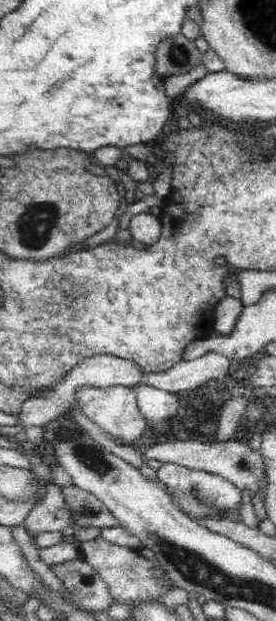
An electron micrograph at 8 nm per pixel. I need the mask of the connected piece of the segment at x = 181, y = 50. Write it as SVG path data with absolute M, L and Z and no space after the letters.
M183 34L165 37L155 53L155 73L163 80L169 76L187 74L202 65L203 55L194 41Z

